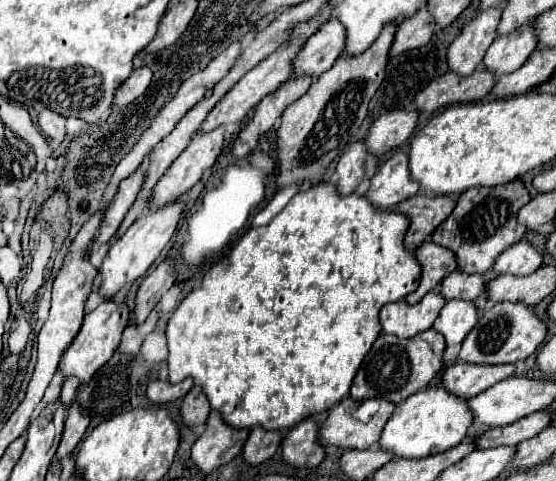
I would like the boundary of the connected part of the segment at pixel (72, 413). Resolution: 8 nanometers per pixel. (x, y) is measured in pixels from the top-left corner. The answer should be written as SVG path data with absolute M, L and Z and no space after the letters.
M72 403L72 407L68 409L68 417L66 417L66 425L64 425L64 435L62 435L60 447L56 451L56 459L62 459L64 455L74 451L74 447L82 439L84 431L88 429L88 423L90 423L90 417L82 411L82 407L78 403Z

